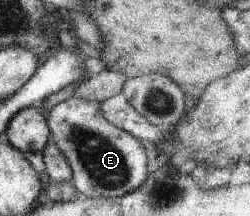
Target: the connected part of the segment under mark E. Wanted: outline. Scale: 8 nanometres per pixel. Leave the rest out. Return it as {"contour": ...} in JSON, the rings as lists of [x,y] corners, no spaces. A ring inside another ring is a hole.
{"contour":[[[69,98],[45,114],[45,123],[51,132],[52,144],[65,156],[72,169],[71,183],[79,193],[86,197],[116,198],[135,191],[150,176],[152,163],[145,154],[141,141],[131,134],[112,126],[101,111],[101,102]]]}

